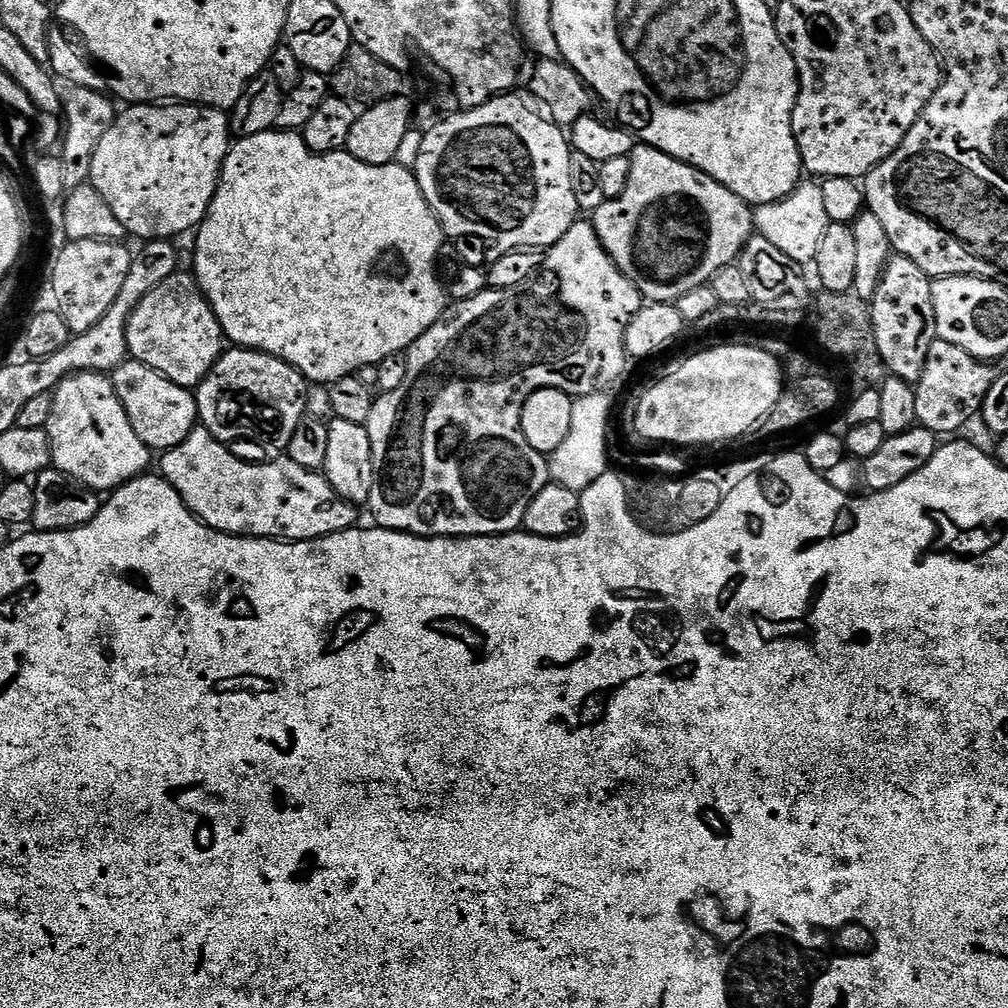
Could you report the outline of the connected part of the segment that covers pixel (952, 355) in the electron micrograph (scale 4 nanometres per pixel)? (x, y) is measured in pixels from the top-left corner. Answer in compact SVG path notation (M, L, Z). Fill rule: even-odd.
M937 338L930 346L930 354L926 354L926 370L922 370L922 378L914 385L917 425L937 434L959 433L956 431L966 427L972 415L983 409L986 394L990 394L990 386L997 377L992 368L991 363L974 358L966 354L966 350Z

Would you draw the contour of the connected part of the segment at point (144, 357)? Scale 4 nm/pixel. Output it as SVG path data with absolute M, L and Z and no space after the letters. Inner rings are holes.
M178 270L162 286L154 286L128 319L128 355L178 386L195 390L210 374L226 348L220 319L202 294L191 271Z

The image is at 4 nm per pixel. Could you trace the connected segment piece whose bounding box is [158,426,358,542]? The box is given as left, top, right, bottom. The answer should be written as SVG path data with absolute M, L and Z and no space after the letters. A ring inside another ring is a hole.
M197 426L178 446L167 449L160 460L159 475L168 481L170 486L182 498L196 519L207 524L215 532L227 532L230 536L251 536L262 540L317 540L335 532L345 532L348 528L357 527L357 505L342 499L330 486L327 476L320 472L311 472L298 462L287 458L276 460L273 464L251 464L232 453L233 449L223 444L207 428Z

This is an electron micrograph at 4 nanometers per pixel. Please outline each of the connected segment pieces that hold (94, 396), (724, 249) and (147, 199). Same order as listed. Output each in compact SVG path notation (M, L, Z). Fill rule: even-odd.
M76 372L73 376L67 376L56 388L52 401L54 410L48 419L46 431L52 443L52 463L62 474L94 492L108 494L149 471L148 463L152 456L154 460L153 449L147 448L142 438L134 434L134 426L130 426L130 418L107 375Z
M637 143L632 150L632 169L630 170L630 186L617 200L605 200L598 210L591 213L590 222L598 234L604 249L610 254L613 262L618 268L633 282L636 283L637 290L645 301L653 304L675 304L682 298L682 294L690 294L690 290L698 290L698 286L711 284L713 278L720 273L723 268L735 265L740 259L749 240L754 235L754 212L753 209L742 198L738 198L726 186L722 186L714 178L710 178L702 170L690 166L686 162L676 160L670 154L659 152L657 148L651 148L648 144Z
M156 102L147 104L138 104L128 106L128 108L119 113L114 123L110 126L110 130L106 130L106 135L102 137L102 142L98 142L98 150L94 150L94 166L92 167L92 175L90 183L92 187L98 190L98 194L102 194L102 198L106 198L106 206L110 206L110 210L114 210L114 215L118 217L118 222L122 222L125 233L129 237L137 236L140 242L149 240L172 240L180 236L183 232L191 233L199 228L200 224L206 218L210 202L214 198L217 186L220 185L220 171L224 165L224 159L228 157L230 147L230 116L227 111L219 108L205 108L202 104L185 104L183 102L168 102L161 106Z

